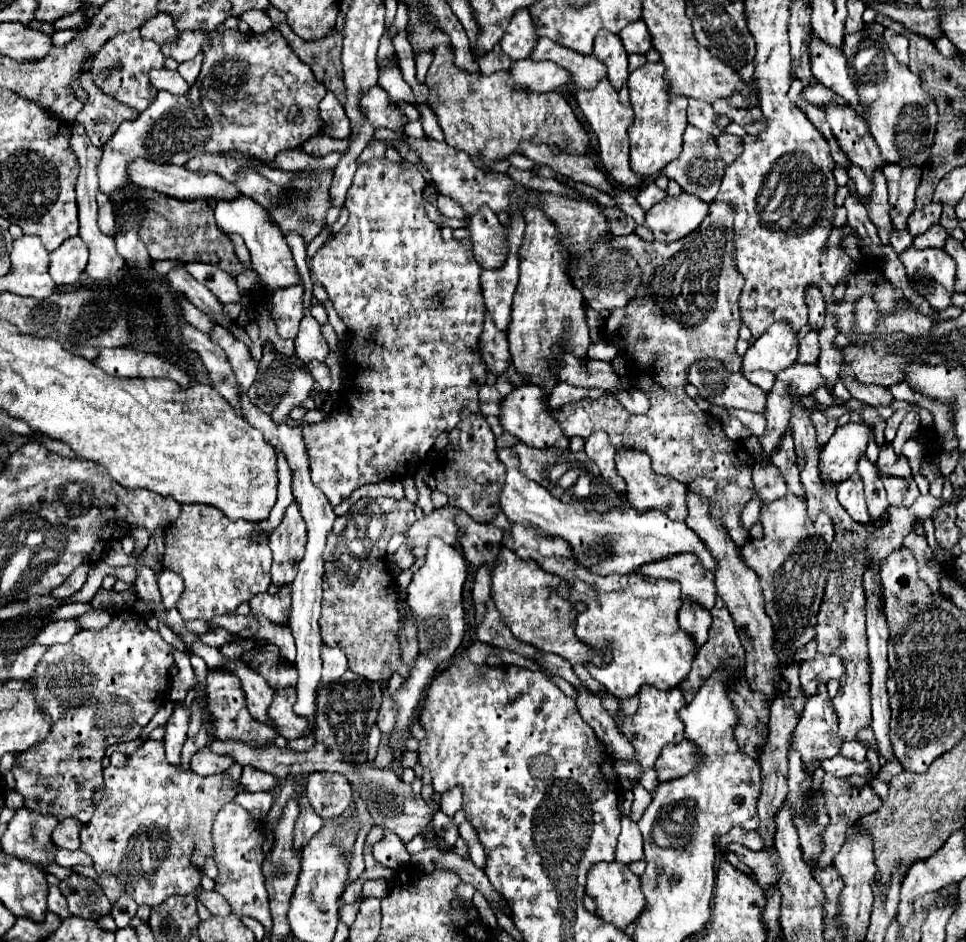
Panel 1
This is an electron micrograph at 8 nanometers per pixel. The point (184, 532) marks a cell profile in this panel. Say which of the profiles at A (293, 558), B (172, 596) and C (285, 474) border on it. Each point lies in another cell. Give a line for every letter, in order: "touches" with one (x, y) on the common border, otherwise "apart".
A: touches (271, 560)
B: touches (182, 582)
C: touches (258, 532)

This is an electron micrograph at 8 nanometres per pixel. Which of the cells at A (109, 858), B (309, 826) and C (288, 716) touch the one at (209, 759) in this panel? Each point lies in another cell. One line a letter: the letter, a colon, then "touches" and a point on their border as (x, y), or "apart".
A: touches (213, 774)
B: apart
C: apart

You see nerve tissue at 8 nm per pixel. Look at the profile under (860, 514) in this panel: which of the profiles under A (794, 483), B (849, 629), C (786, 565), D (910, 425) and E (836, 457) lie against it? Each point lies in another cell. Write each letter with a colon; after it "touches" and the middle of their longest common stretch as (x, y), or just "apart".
A: apart
B: touches (847, 511)
C: apart
D: apart
E: touches (846, 479)

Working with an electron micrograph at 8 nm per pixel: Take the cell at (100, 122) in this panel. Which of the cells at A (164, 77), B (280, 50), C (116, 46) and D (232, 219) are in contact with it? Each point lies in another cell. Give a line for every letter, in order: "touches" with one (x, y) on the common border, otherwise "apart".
A: apart
B: touches (117, 128)
C: touches (111, 95)
D: apart

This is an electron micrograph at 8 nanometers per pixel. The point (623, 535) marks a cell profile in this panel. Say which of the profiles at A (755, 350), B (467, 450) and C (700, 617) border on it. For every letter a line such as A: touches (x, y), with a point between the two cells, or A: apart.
A: apart
B: touches (504, 478)
C: apart

